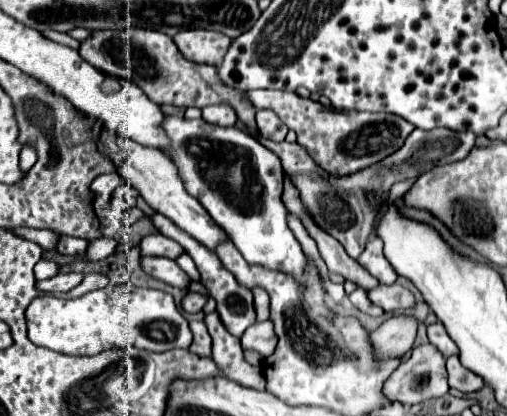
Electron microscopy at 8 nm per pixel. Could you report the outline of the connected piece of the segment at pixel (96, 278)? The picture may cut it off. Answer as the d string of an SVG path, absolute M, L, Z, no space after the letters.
M91 273L91 275L85 275L85 279L81 281L81 285L77 285L75 289L67 291L67 293L61 293L61 297L79 297L91 289L99 289L99 287L105 287L109 281L105 275L101 273Z

